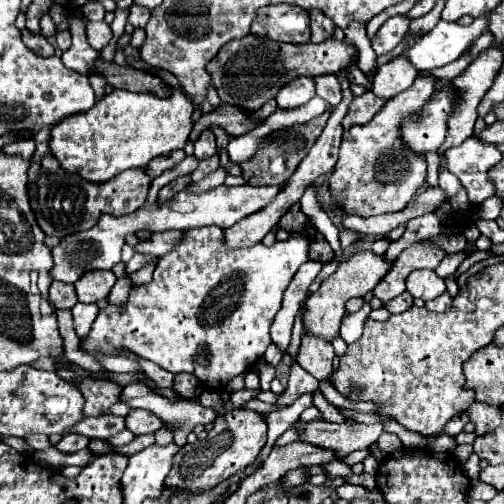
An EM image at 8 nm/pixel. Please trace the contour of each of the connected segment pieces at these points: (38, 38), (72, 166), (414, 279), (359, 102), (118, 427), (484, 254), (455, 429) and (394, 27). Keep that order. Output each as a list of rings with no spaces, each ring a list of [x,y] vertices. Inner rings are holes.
[[[22,31],[22,39],[24,39],[24,43],[26,43],[28,49],[34,49],[36,55],[40,55],[40,57],[54,55],[54,47],[42,35],[34,35],[30,31]]]
[[[176,87],[168,89],[168,97],[156,97],[154,93],[132,93],[124,89],[114,89],[112,93],[104,95],[92,109],[86,113],[76,113],[60,121],[50,129],[50,151],[54,159],[60,163],[62,169],[78,173],[82,179],[92,183],[104,183],[116,175],[120,175],[126,169],[146,167],[154,157],[168,155],[174,149],[184,149],[188,135],[194,127],[192,113],[194,105],[192,101]]]
[[[420,269],[420,271],[412,271],[408,275],[406,289],[410,291],[412,297],[418,297],[418,299],[428,301],[428,299],[434,299],[434,297],[442,295],[446,291],[446,283],[434,271]]]
[[[366,91],[360,97],[354,97],[352,103],[348,105],[348,113],[346,113],[344,121],[342,121],[344,131],[348,131],[352,125],[368,123],[378,113],[378,109],[382,109],[384,103],[386,101],[382,101],[380,97],[374,97],[372,91]]]
[[[98,415],[98,417],[84,417],[74,425],[68,433],[78,433],[88,439],[108,439],[124,429],[124,419],[114,415]]]
[[[476,250],[474,253],[472,253],[470,256],[468,256],[461,263],[461,265],[455,272],[455,277],[458,278],[462,273],[466,272],[472,265],[474,265],[475,263],[477,263],[481,260],[487,259],[491,256],[493,256],[493,254],[488,251]]]
[[[462,413],[462,415],[452,417],[452,419],[448,421],[448,425],[446,425],[446,433],[450,433],[452,437],[458,435],[458,433],[462,433],[462,431],[464,431],[464,425],[466,425],[468,421],[470,421],[470,419],[468,419],[468,413]]]
[[[394,15],[390,17],[380,29],[378,33],[374,35],[372,39],[372,49],[378,53],[378,55],[384,55],[388,51],[392,51],[404,37],[406,29],[408,29],[408,23],[410,19],[406,15]]]

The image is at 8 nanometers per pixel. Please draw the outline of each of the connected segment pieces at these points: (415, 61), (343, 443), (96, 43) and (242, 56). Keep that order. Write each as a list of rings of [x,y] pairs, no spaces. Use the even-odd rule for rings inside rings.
[[[486,15],[474,19],[472,25],[462,27],[458,23],[446,23],[446,21],[438,21],[438,25],[424,35],[422,39],[418,39],[410,49],[408,49],[408,61],[420,71],[420,73],[428,73],[434,67],[442,67],[446,63],[456,61],[462,51],[474,43],[480,33],[486,29]]]
[[[296,421],[294,429],[298,431],[300,441],[332,449],[338,459],[350,455],[358,449],[368,449],[382,433],[382,425],[360,425],[360,423],[328,423],[328,421]]]
[[[88,21],[86,33],[88,33],[88,43],[96,51],[102,51],[112,39],[112,29],[106,21]]]
[[[246,35],[238,41],[230,41],[230,45],[222,47],[222,53],[210,61],[206,67],[212,85],[218,91],[218,97],[226,105],[234,105],[244,109],[246,113],[258,111],[264,103],[276,97],[278,89],[282,89],[286,83],[294,81],[300,75],[306,77],[318,77],[326,73],[338,73],[352,65],[352,61],[358,57],[358,49],[350,43],[342,43],[336,39],[322,41],[322,43],[278,43],[256,35]]]

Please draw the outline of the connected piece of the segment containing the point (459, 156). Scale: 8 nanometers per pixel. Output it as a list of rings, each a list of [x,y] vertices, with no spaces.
[[[468,137],[462,145],[448,149],[444,157],[448,171],[462,181],[470,203],[480,205],[484,199],[494,195],[494,183],[490,181],[488,171],[502,161],[502,153],[496,145],[486,145]]]

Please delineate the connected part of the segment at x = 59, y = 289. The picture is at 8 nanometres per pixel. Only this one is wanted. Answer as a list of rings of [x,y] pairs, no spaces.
[[[52,281],[50,285],[50,301],[56,309],[72,309],[78,301],[74,285],[72,283],[62,283],[62,281]]]

